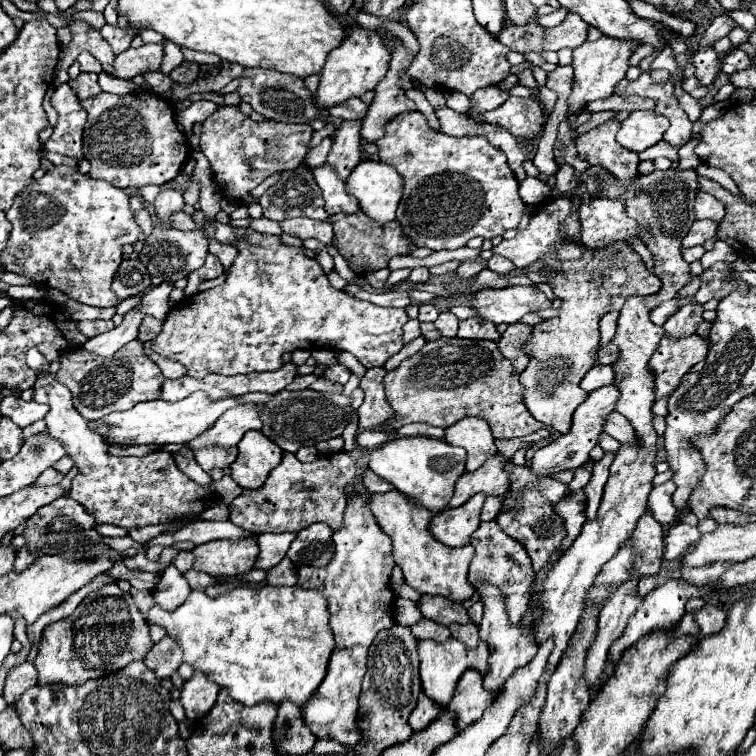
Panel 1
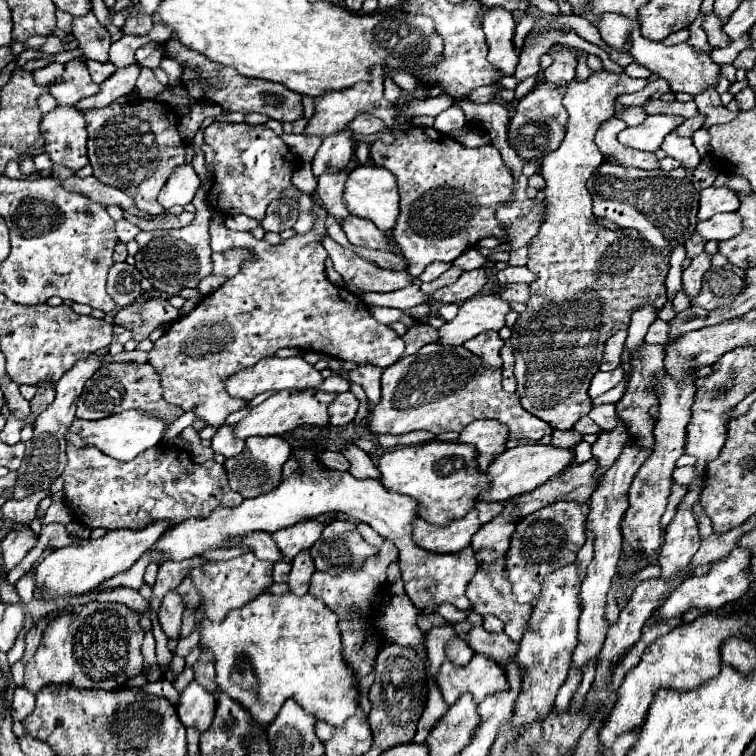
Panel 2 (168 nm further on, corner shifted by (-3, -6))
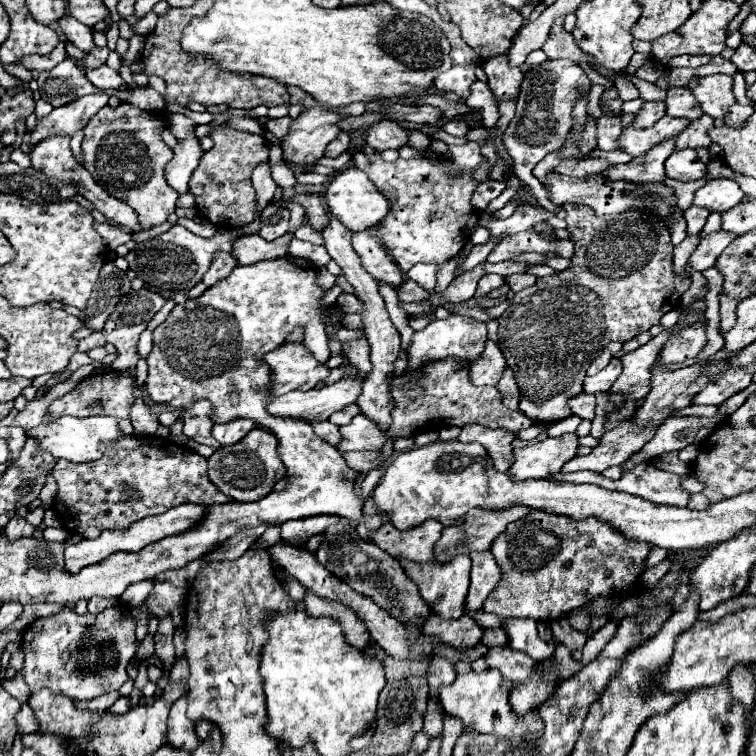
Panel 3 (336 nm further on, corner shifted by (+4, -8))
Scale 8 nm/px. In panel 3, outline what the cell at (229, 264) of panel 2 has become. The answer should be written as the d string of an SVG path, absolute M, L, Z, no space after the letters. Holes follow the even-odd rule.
M286 232L284 236L266 242L260 236L240 236L238 244L234 244L232 254L238 258L238 264L256 264L260 260L272 260L272 258L284 258L288 254L290 240L294 238L292 232Z

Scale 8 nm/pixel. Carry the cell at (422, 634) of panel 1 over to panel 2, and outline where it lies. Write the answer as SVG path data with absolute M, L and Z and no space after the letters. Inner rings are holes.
M435 626L427 636L425 636L425 648L427 656L431 660L431 674L435 676L441 662L445 660L445 642L449 638L455 638L455 632L451 626Z

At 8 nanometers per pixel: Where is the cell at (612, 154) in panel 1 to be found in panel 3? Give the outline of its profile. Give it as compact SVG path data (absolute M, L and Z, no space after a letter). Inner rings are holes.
M614 99L612 102L606 103L606 108L612 113L603 112L598 120L598 130L596 130L596 138L598 138L598 148L600 150L618 150L618 138L622 132L621 111L623 101Z

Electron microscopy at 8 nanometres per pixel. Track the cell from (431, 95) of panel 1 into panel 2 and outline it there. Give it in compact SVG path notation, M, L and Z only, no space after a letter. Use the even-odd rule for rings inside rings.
M455 104L449 106L447 110L443 110L439 116L435 116L435 124L433 124L433 128L443 134L457 130L457 128L463 128L463 126L465 126L465 114Z

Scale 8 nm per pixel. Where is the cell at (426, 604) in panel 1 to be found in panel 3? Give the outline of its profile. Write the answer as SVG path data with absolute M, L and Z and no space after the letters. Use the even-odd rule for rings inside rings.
M490 648L486 664L490 668L500 670L500 674L512 680L514 684L522 684L524 680L530 678L538 662L532 660L530 656L524 656L524 652L516 652L512 648Z

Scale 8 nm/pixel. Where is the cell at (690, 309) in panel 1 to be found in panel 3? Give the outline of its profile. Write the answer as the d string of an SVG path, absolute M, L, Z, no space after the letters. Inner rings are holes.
M718 230L718 232L712 232L708 236L704 236L698 244L698 248L692 252L690 256L690 264L692 268L696 270L704 270L704 268L710 268L716 264L718 256L724 252L724 248L734 240L738 238L734 232L728 232L728 230Z

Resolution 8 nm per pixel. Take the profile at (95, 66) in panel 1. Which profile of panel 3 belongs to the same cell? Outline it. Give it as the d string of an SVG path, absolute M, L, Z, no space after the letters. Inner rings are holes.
M106 64L96 68L96 70L88 70L88 80L98 86L98 88L112 88L112 90L122 90L122 88L128 88L128 84L120 78L120 74L112 68L108 68Z

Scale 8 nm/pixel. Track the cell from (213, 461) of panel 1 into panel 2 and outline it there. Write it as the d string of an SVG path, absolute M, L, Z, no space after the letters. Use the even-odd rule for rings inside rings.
M221 426L219 432L213 436L211 440L211 450L215 454L223 454L225 458L235 458L241 454L245 442L239 442L233 434L231 434L231 426Z

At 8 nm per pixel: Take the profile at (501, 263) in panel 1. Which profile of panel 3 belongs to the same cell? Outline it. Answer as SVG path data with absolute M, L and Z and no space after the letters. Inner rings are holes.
M516 274L516 276L508 276L508 284L512 288L512 292L520 292L528 286L532 286L536 282L536 276L532 274Z

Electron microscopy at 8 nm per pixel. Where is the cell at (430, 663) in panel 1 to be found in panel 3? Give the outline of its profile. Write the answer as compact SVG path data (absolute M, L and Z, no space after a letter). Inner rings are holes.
M488 670L484 674L460 674L456 676L454 684L440 688L440 704L446 714L458 716L462 720L464 730L472 728L476 734L492 734L496 738L512 738L512 736L526 736L540 732L544 728L542 718L538 716L538 708L532 708L528 716L516 716L508 696L512 692L512 682L504 680L500 672Z

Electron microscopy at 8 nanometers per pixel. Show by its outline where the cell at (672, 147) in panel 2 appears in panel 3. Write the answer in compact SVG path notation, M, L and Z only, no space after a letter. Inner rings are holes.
M690 148L674 152L668 160L666 160L666 176L680 180L680 182L688 182L688 180L700 180L708 174L706 164L698 160L698 154Z

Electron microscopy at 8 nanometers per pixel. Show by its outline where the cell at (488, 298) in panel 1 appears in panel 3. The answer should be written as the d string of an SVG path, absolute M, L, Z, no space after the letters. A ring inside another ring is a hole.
M452 314L448 320L432 320L424 330L414 332L412 344L408 348L408 366L406 372L420 370L424 364L434 362L434 360L444 360L444 358L456 358L460 366L470 366L472 360L476 360L486 344L486 324L472 320L468 316L456 316Z

